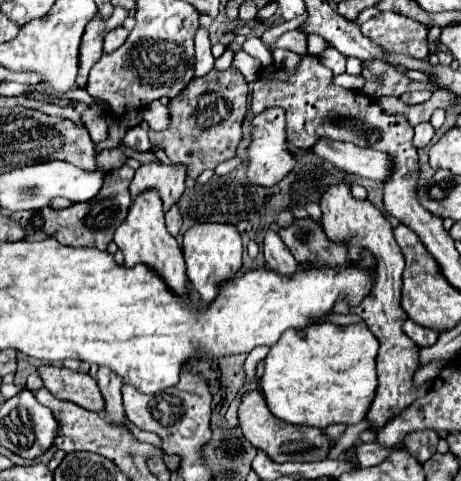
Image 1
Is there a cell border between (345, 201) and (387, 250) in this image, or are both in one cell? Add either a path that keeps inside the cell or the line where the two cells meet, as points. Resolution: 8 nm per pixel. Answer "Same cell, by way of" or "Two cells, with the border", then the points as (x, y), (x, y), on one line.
Same cell, by way of (372, 217), (384, 239)

